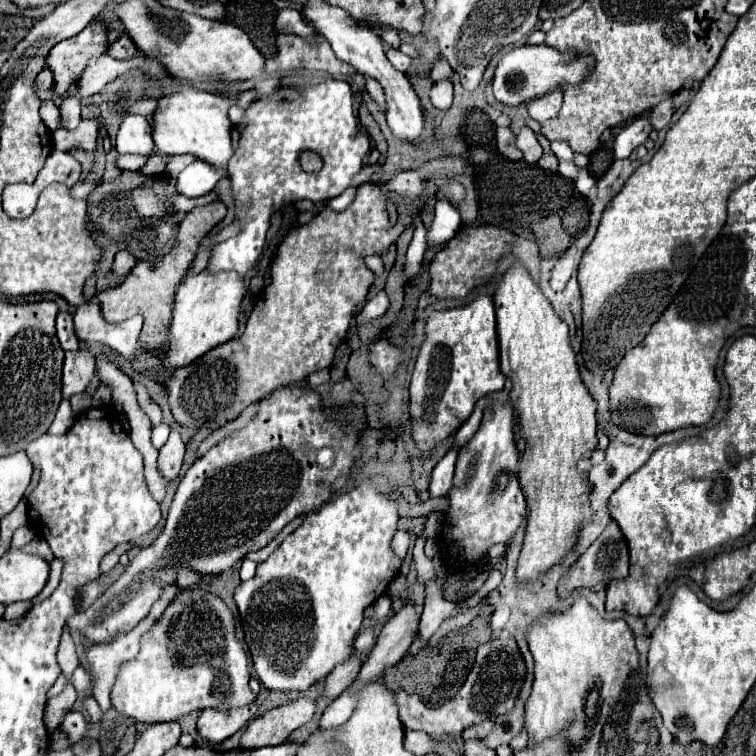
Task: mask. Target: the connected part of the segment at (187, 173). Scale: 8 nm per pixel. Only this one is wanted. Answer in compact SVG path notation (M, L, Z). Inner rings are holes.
M196 160L178 174L178 192L188 198L204 196L212 192L218 180L222 180L224 176L226 176L224 170L210 166L204 160Z

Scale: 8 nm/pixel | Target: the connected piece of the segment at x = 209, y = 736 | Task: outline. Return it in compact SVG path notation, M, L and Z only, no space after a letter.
M256 704L230 710L204 708L198 718L198 734L210 744L218 744L232 736L234 732L238 732L248 720L252 720L256 710L258 710Z

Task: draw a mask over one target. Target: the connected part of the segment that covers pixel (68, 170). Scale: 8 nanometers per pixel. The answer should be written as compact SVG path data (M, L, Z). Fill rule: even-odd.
M52 150L52 154L48 156L44 168L36 178L36 184L46 188L50 182L60 182L70 188L78 182L78 178L80 178L80 162L74 160L70 152Z

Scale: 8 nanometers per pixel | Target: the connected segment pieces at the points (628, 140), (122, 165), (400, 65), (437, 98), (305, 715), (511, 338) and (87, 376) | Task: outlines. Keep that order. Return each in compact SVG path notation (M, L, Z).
M642 116L642 118L636 118L634 122L630 122L628 126L624 126L618 132L618 136L614 140L614 156L616 158L628 158L630 152L636 146L640 146L640 144L644 144L648 140L650 132L652 132L650 118Z
M130 154L130 156L120 156L118 158L118 168L120 170L140 170L146 162L148 162L150 154L148 156L138 156L138 154Z
M388 50L386 52L386 58L392 62L392 66L398 70L398 72L408 72L410 70L410 66L412 66L412 58L410 56L406 56L406 54L402 54L400 50Z
M450 80L436 82L430 90L430 102L434 104L434 108L448 110L452 104L452 82Z
M298 698L290 704L272 708L260 718L254 718L246 732L242 734L240 746L244 748L260 748L260 746L270 746L278 744L290 738L294 730L304 726L306 722L312 720L316 710L314 700L310 698Z
M514 264L500 280L498 284L498 290L494 294L494 304L496 304L496 320L498 320L498 342L500 342L500 368L502 368L502 374L506 378L512 380L514 388L510 392L510 400L512 400L512 406L518 414L518 420L520 420L520 436L522 440L526 442L524 446L524 454L520 458L520 472L518 472L518 482L520 482L520 488L526 496L526 502L528 502L528 516L526 516L526 536L524 536L524 544L522 544L522 552L520 552L520 558L518 558L518 566L516 566L516 582L522 584L522 582L536 582L540 580L552 566L560 564L568 552L574 548L574 544L578 542L578 534L582 530L582 526L592 518L592 508L590 508L590 488L586 486L588 478L586 478L586 472L578 468L578 460L586 458L588 454L592 454L596 450L596 444L598 444L598 438L596 438L596 402L594 398L588 394L588 390L584 388L582 380L580 380L580 372L578 372L578 364L576 364L576 356L574 356L574 350L570 346L570 340L568 340L568 324L554 312L552 304L546 300L546 296L542 294L542 290L538 288L538 284L530 278L528 270L522 266L522 264Z
M65 351L62 368L62 396L70 398L86 390L94 376L94 356L90 352Z

